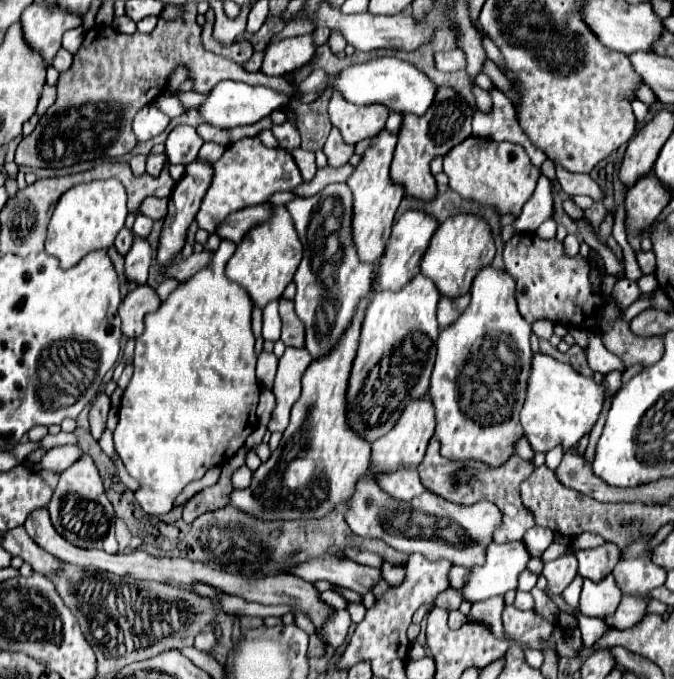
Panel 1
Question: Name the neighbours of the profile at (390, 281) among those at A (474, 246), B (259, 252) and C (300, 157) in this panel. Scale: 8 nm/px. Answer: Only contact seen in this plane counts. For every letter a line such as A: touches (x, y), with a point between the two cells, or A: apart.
A: touches (427, 247)
B: apart
C: apart

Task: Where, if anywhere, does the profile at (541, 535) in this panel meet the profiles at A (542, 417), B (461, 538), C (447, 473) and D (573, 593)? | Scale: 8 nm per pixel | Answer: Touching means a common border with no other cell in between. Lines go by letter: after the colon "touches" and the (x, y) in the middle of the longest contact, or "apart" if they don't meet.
A: apart
B: apart
C: touches (526, 531)
D: apart

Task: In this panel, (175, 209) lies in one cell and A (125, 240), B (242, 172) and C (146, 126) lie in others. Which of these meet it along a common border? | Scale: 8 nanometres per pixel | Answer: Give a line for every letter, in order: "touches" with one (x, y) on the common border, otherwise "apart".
A: apart
B: touches (205, 192)
C: apart

